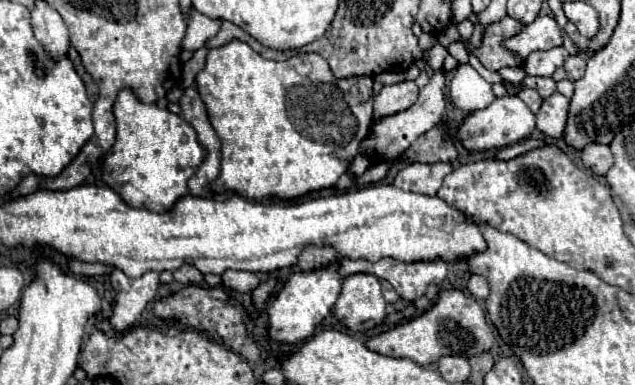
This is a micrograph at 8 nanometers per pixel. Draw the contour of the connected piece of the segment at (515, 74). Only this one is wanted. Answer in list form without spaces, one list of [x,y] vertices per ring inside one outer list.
[[[518,65],[518,67],[504,67],[498,73],[502,77],[506,77],[506,81],[510,81],[510,83],[520,83],[526,77],[526,71],[524,71],[522,65]]]

